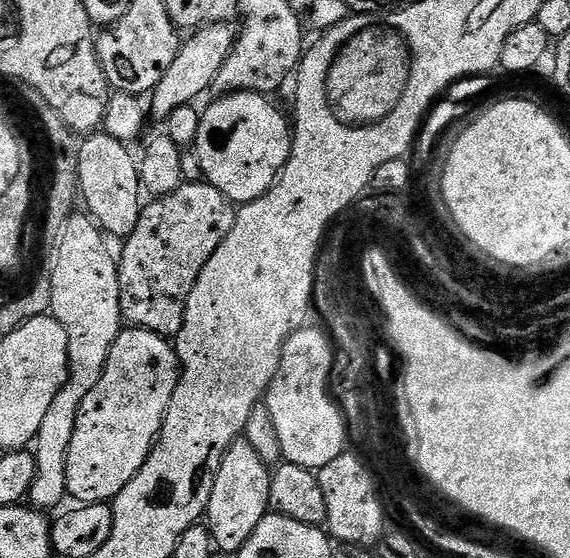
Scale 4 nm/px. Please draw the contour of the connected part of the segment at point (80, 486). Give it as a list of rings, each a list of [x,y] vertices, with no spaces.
[[[131,326],[118,334],[98,386],[86,394],[78,410],[74,438],[66,454],[68,496],[80,504],[115,500],[146,462],[164,421],[182,365],[165,337]]]

